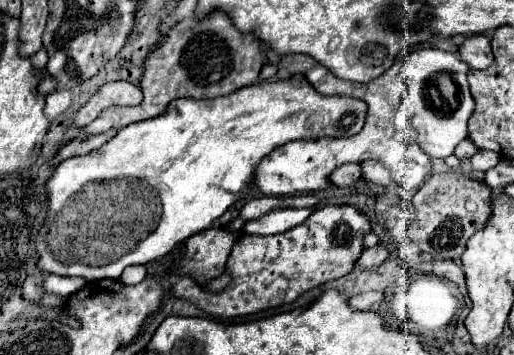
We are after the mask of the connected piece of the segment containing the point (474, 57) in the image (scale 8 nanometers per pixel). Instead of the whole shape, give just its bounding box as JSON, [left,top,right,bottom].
[460,34,494,68]

